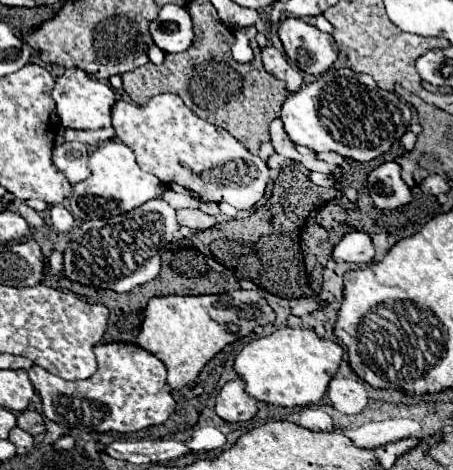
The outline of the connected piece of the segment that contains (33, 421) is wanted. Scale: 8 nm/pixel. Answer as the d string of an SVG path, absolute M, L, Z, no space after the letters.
M24 410L18 414L18 420L16 420L16 426L22 428L24 432L28 434L40 434L40 432L46 432L46 424L44 424L44 418L42 414L38 414L36 410Z

